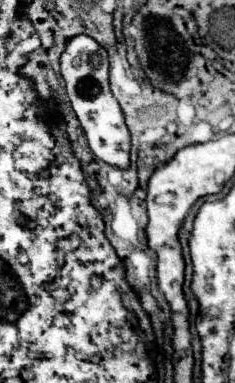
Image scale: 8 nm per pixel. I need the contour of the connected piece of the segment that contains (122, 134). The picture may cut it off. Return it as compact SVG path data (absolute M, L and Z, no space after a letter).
M75 36L67 42L67 48L61 56L61 74L67 84L67 96L71 106L87 134L89 148L93 154L117 168L129 168L131 154L131 134L125 124L123 110L115 96L109 90L109 56L107 50L95 42L91 36Z

